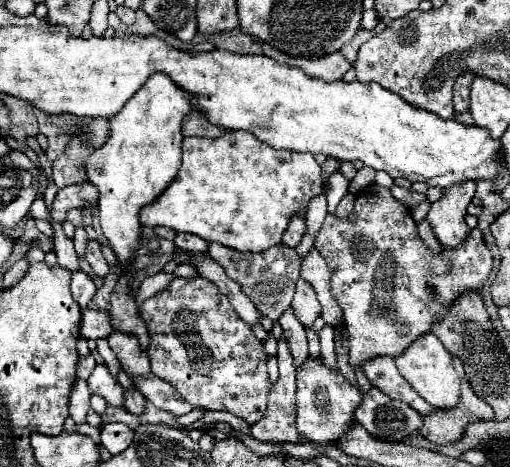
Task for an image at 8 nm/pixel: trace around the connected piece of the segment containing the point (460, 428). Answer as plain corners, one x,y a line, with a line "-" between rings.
454,357
452,361
454,361
458,375
462,377
460,401
452,409
434,409
430,415
424,417
424,425
420,429
426,439
430,439
432,443
440,443
440,445
460,439
460,435
464,433
464,425
478,421
478,419
494,417
492,407
482,397
476,395
470,381
466,379
464,363
458,357

